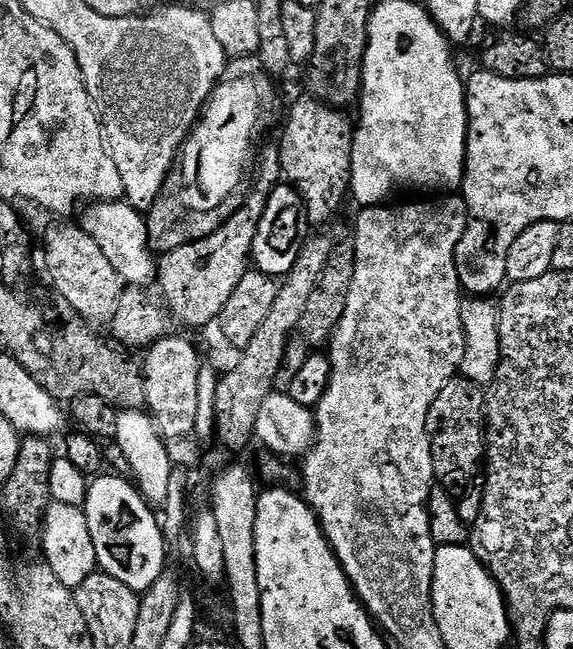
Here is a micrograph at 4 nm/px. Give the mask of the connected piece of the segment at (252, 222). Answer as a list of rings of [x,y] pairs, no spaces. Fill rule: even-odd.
[[[272,142],[255,157],[256,173],[251,173],[252,189],[240,204],[240,209],[232,217],[225,219],[206,238],[180,249],[163,253],[158,260],[158,281],[160,296],[176,320],[181,320],[188,328],[204,328],[208,323],[219,321],[226,302],[238,290],[242,278],[250,270],[254,234],[258,234],[258,222],[266,210],[266,202],[276,185],[282,180],[280,145]]]

